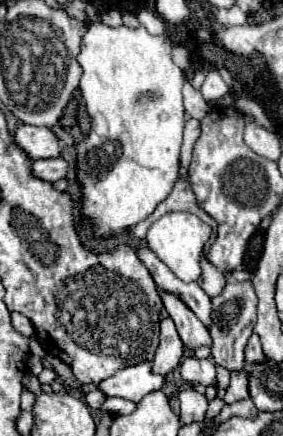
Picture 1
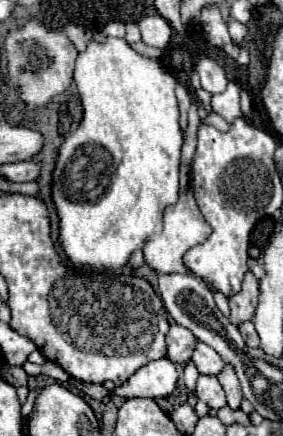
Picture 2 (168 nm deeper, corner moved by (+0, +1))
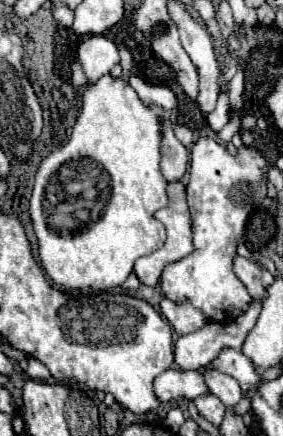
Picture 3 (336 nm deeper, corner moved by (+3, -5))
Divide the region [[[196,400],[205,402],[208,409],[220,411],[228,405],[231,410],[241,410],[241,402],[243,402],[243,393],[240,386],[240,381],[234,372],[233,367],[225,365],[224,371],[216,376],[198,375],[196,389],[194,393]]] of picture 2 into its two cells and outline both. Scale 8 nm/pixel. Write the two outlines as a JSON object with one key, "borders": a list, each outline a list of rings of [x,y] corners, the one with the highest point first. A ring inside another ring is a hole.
{"borders":[[[[225,365],[224,371],[217,378],[224,390],[228,407],[231,410],[241,410],[243,393],[233,367]]],[[[198,375],[194,393],[196,400],[205,402],[208,409],[220,411],[227,406],[227,399],[216,376]]]]}

